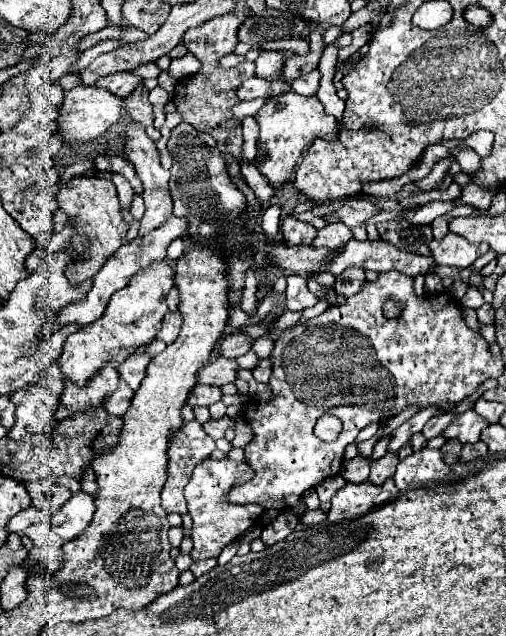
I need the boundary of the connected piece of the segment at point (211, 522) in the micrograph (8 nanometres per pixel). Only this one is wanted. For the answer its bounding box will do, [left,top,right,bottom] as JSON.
[184,459,260,561]

